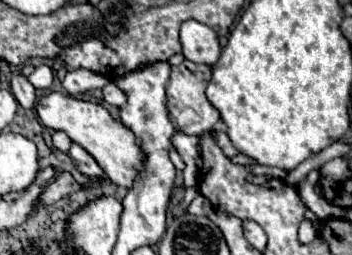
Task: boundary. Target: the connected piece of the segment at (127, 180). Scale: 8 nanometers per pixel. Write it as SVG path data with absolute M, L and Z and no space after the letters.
M52 91L42 99L38 99L36 113L46 127L54 131L66 131L74 143L82 145L98 161L98 165L104 169L104 173L112 183L130 187L134 175L142 165L142 151L138 149L132 131L128 131L122 123L114 121L102 105L74 99L72 95L66 95L62 91Z

